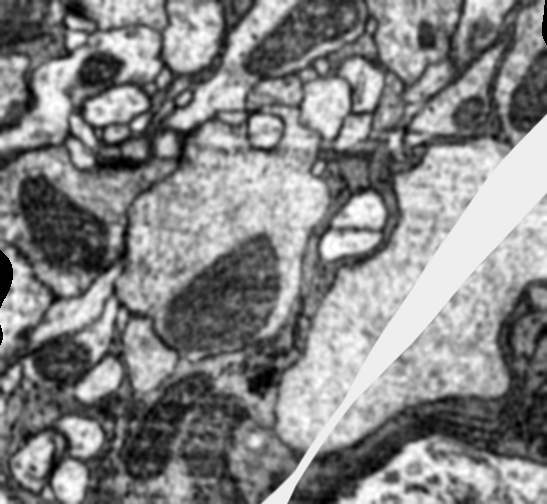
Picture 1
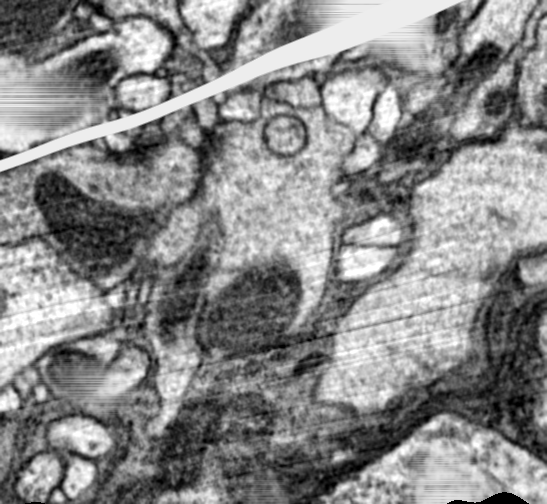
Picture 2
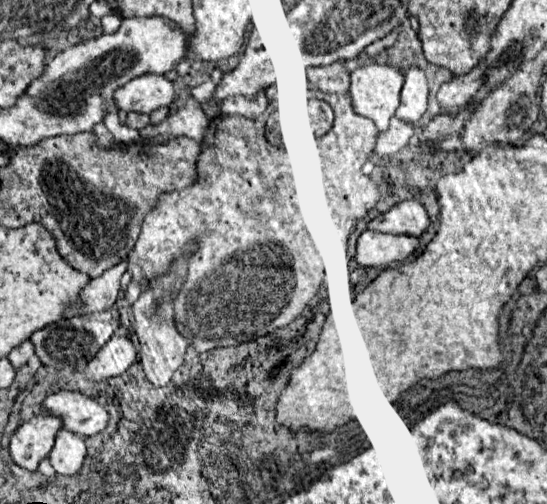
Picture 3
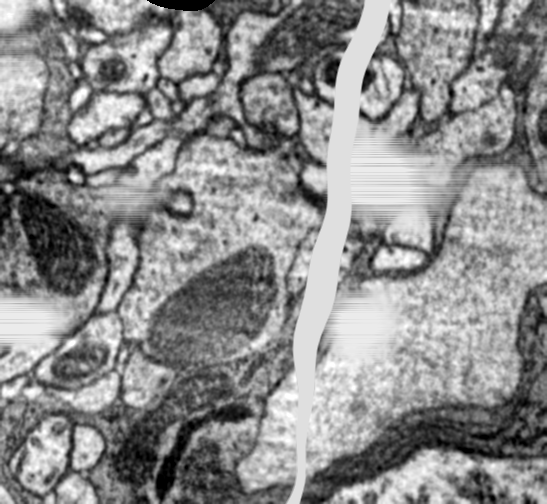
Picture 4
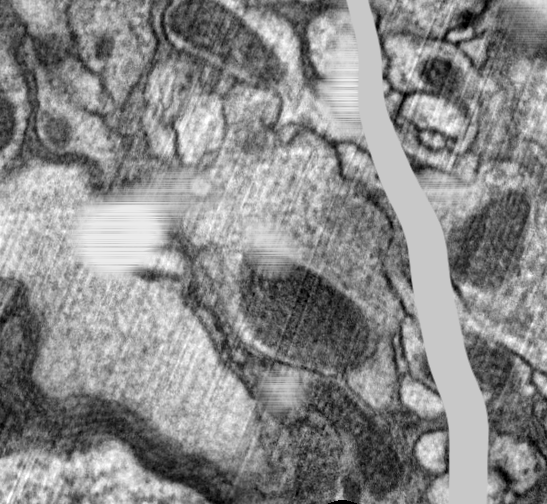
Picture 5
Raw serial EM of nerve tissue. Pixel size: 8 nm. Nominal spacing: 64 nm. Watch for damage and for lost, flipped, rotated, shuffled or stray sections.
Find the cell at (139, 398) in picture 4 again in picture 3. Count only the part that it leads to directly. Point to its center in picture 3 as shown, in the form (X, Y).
(162, 349)

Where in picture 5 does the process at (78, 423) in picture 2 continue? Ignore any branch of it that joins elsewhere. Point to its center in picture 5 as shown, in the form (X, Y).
(431, 452)

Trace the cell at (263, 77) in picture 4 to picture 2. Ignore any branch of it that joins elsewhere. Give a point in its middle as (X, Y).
(307, 94)

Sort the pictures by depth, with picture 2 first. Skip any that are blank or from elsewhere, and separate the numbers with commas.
2, 3, 1, 5, 4

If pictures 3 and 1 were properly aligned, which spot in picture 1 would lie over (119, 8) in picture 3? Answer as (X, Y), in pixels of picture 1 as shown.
(91, 20)

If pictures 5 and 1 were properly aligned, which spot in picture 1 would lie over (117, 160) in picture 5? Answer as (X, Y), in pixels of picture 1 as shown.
(398, 141)

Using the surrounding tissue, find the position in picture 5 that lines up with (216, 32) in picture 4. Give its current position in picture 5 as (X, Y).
(312, 36)

